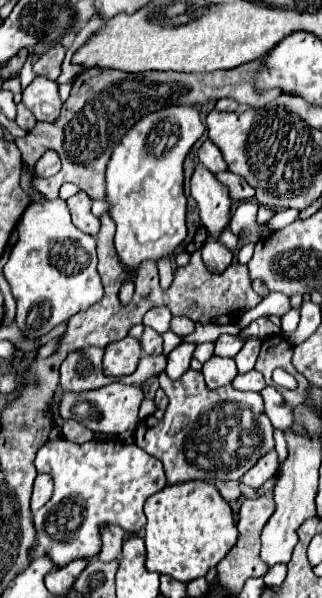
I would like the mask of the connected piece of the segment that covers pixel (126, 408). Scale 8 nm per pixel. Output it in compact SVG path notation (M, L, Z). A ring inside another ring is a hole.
M112 382L112 384L98 388L98 390L92 390L92 392L64 394L58 412L62 418L66 418L66 420L72 418L92 432L104 432L104 434L118 436L122 432L132 432L136 428L138 408L140 408L142 400L144 400L144 394L142 394L140 386L128 386L122 382Z

